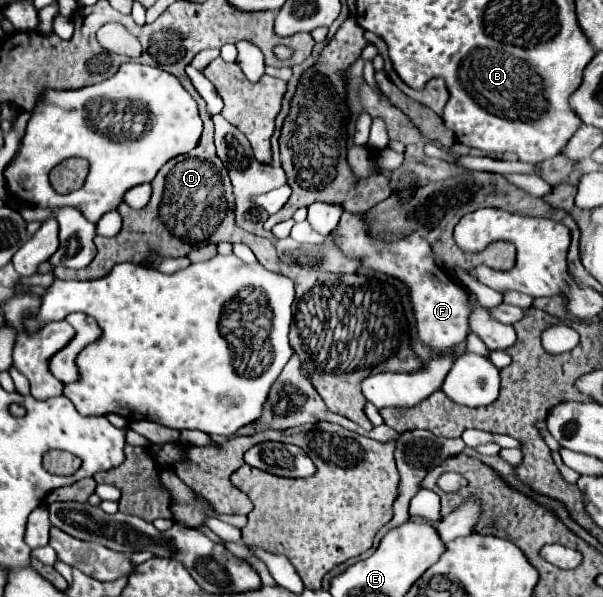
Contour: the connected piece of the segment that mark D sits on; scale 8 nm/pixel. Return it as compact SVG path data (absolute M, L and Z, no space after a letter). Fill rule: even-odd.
M202 99L196 103L200 109L200 117L204 121L200 143L190 153L170 159L158 171L158 175L152 181L152 199L144 209L132 211L126 203L118 207L118 213L122 215L122 229L114 237L96 237L98 255L88 267L84 269L56 267L54 275L58 279L80 279L80 281L100 279L118 263L124 261L144 263L152 249L166 257L184 257L192 249L198 249L206 243L220 243L220 241L246 243L244 231L234 223L232 185L226 167L220 163L214 151L210 115Z

